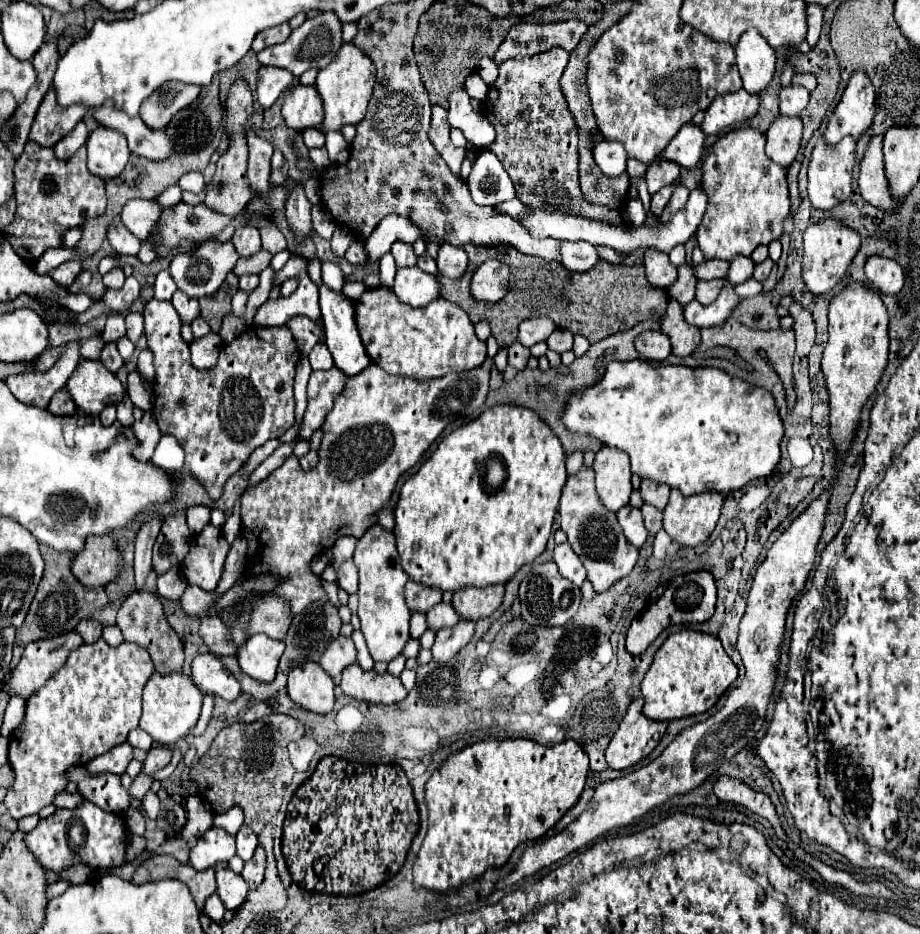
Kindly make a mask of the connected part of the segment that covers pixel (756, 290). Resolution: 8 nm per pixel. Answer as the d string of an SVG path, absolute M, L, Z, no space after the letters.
M748 280L748 282L742 282L740 286L732 286L734 290L736 290L736 294L740 296L740 298L752 298L752 296L756 296L756 294L760 294L760 290L762 290L762 284L758 282L758 280Z

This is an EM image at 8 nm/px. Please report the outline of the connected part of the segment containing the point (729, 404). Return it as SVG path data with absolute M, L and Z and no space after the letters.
M630 360L630 362L610 362L602 380L586 386L584 390L566 394L564 400L564 408L560 412L560 420L562 424L568 428L568 432L576 434L576 436L588 436L596 442L600 442L602 446L608 448L618 448L622 452L626 452L630 456L630 464L632 464L632 474L638 474L640 480L652 480L658 484L668 484L672 490L680 490L682 496L694 496L694 494L702 494L714 488L714 492L726 496L730 490L742 490L748 482L758 480L758 478L766 478L772 474L772 470L778 466L780 462L780 440L784 436L784 426L780 422L774 398L764 392L762 388L754 388L748 382L726 374L724 370L718 368L688 368L688 366L652 366L644 360Z

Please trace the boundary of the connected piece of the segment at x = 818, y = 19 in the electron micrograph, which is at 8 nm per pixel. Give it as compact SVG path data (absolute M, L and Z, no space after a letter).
M808 4L806 14L808 14L808 34L806 34L806 42L808 42L810 46L816 46L818 38L820 38L824 8L822 8L820 4Z

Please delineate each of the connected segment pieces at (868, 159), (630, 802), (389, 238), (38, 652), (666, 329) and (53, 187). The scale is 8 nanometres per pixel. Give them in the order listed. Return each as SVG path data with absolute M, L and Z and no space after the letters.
M874 136L864 160L860 162L860 194L872 206L878 206L886 212L898 208L898 202L888 192L888 182L884 176L884 160L882 160L882 136Z
M824 490L790 524L790 528L782 532L782 536L772 544L764 562L758 566L754 574L754 582L748 594L748 606L740 620L740 636L736 644L742 656L742 664L746 668L746 676L742 684L728 694L724 706L708 720L682 730L670 742L670 746L650 764L618 780L608 780L600 784L588 804L588 810L578 820L574 820L568 828L564 828L560 834L548 838L542 844L532 844L530 848L526 848L520 862L516 864L516 870L508 878L500 880L496 888L512 886L518 880L530 874L536 874L538 870L566 858L568 854L582 850L600 834L632 824L636 818L648 814L656 806L662 806L672 796L688 794L700 788L722 764L732 760L740 750L744 750L756 738L756 734L764 726L766 710L772 704L774 686L780 676L778 664L780 664L780 650L782 650L784 632L786 632L786 614L790 610L792 600L804 592L808 574L814 568L818 542L820 542L820 536L824 530L824 518L828 512L830 492L832 490Z
M396 214L386 216L380 226L376 226L376 230L364 240L368 262L378 262L384 254L390 252L390 246L398 240L414 244L418 238L422 238L422 234L408 218Z
M76 632L62 634L56 638L44 638L26 644L20 664L12 670L10 680L4 688L10 694L22 696L24 700L30 698L44 680L52 678L68 660L68 656L82 644L82 638Z
M670 298L668 302L668 308L662 320L662 332L668 334L672 342L672 352L676 356L688 356L700 346L700 330L684 322L684 306L674 298Z
M26 142L24 152L14 166L16 178L16 218L2 230L14 252L26 262L34 262L46 248L58 248L62 234L68 228L82 226L84 222L104 214L106 192L104 182L92 176L86 168L86 148L82 146L70 160L58 160L52 148L42 148L36 142Z

